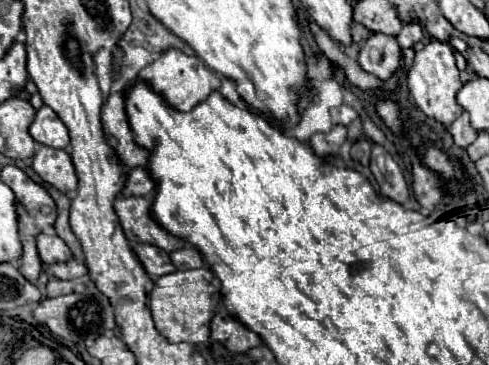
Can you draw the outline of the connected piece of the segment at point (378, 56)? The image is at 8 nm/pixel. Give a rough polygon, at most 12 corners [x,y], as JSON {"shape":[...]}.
{"shape":[[373,34],[359,66],[387,80],[401,64],[395,36]]}

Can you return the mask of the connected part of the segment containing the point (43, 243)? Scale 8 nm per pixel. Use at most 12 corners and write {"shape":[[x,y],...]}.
{"shape":[[39,234],[45,264],[67,262],[71,250],[57,234]]}

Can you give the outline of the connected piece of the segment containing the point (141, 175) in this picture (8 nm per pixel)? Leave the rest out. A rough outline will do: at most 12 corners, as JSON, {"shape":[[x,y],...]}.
{"shape":[[145,168],[125,174],[123,196],[151,196],[155,182]]}

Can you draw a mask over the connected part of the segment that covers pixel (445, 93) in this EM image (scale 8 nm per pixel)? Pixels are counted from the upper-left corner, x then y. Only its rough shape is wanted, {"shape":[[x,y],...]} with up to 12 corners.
{"shape":[[433,40],[407,74],[409,92],[445,126],[463,114],[453,48]]}

